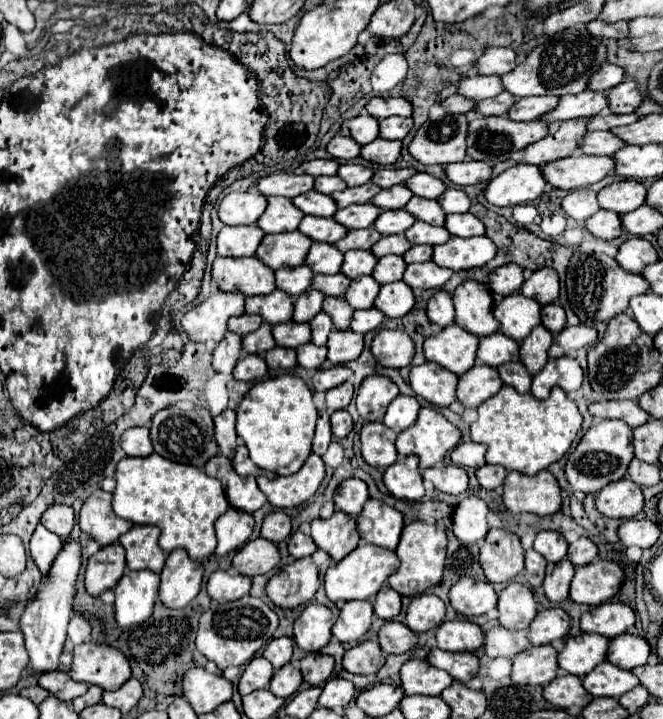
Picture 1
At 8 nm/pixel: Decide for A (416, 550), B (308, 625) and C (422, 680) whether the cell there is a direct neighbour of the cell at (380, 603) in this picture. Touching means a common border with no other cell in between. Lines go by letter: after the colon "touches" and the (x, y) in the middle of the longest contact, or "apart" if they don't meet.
A: touches (394, 589)
B: apart
C: apart

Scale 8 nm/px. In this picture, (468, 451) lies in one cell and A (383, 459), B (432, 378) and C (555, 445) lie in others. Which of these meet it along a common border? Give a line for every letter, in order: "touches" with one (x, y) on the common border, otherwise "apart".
A: apart
B: apart
C: touches (485, 448)

